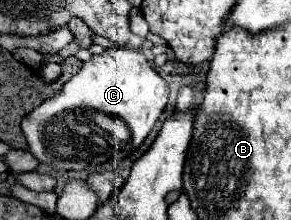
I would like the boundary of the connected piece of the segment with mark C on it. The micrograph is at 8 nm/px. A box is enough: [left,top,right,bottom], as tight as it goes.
[21,46,167,172]

